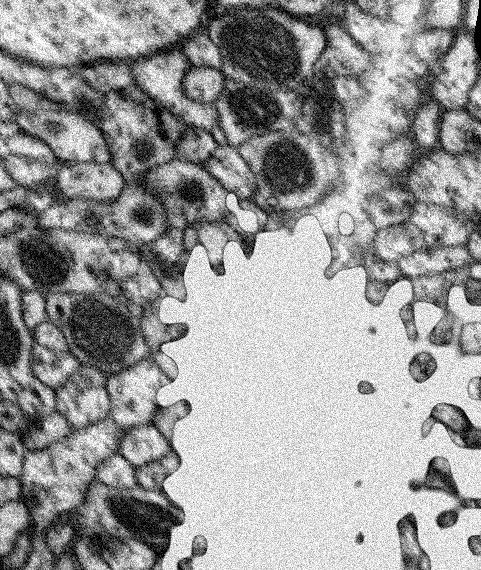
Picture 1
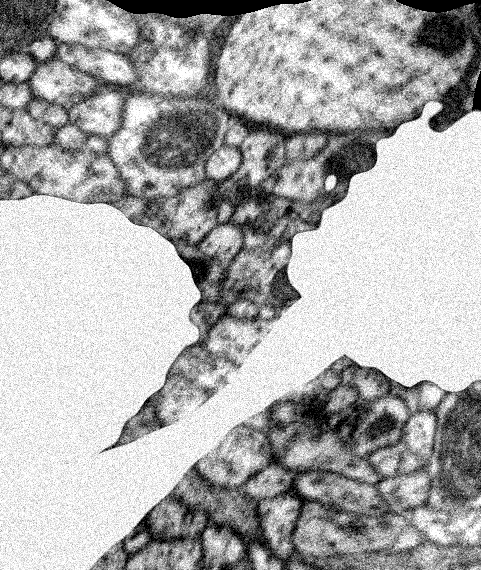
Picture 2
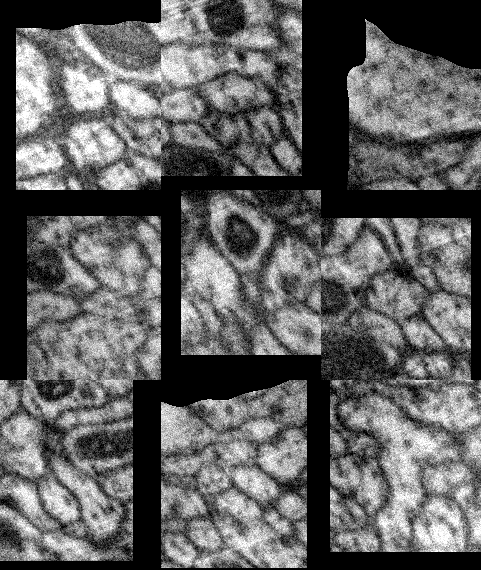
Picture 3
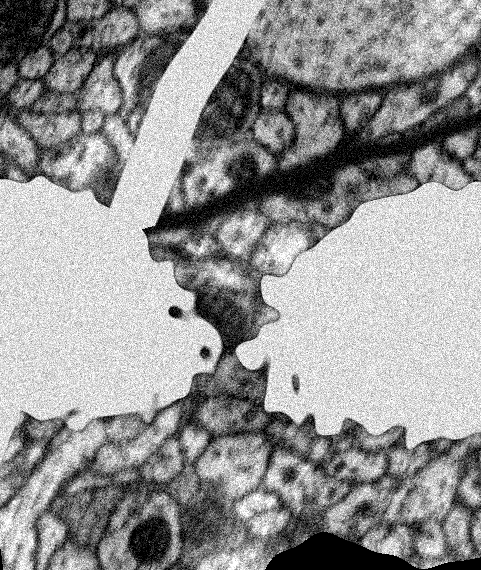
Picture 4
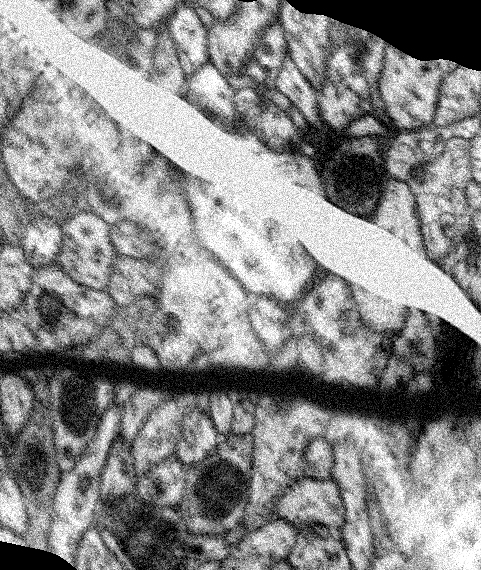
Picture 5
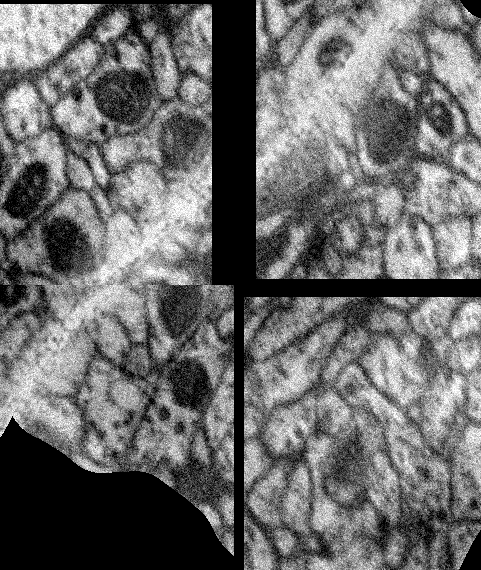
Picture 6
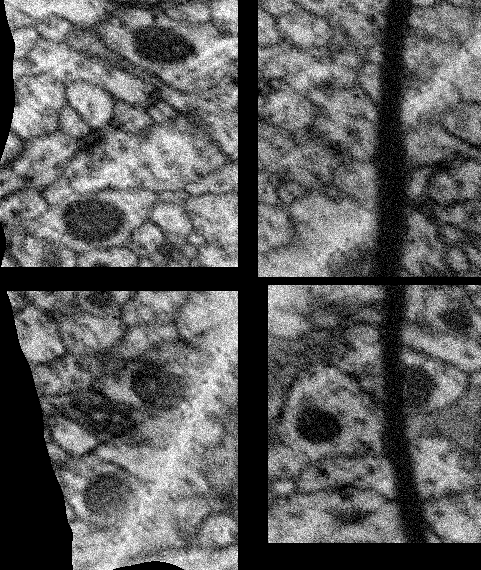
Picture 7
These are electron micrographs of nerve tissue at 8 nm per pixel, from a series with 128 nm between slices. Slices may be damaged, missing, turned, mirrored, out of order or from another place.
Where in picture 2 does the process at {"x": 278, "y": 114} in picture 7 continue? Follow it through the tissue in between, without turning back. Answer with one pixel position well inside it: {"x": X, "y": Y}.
{"x": 225, "y": 243}

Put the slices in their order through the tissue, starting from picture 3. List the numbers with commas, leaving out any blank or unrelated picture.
3, 6, 1, 4, 2, 5, 7

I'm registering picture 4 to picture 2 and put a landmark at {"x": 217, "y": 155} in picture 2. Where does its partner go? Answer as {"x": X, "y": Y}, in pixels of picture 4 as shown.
{"x": 259, "y": 116}

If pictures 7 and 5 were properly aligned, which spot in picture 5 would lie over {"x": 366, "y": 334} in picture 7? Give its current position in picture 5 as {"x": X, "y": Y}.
{"x": 155, "y": 290}

